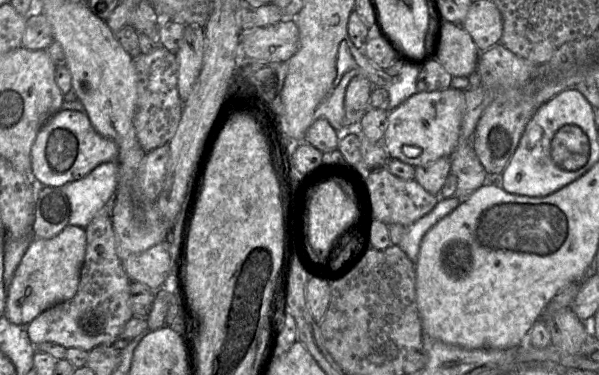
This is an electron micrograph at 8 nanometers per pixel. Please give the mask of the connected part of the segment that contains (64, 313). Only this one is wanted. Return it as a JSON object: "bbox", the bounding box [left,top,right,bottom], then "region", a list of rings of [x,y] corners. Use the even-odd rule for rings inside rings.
{"bbox":[26,208,133,352],"region":[[[109,208],[101,210],[85,227],[85,232],[86,252],[77,292],[72,299],[53,305],[26,326],[33,345],[53,342],[66,349],[75,347],[90,352],[97,346],[111,346],[133,317],[131,280],[117,255]]]}

